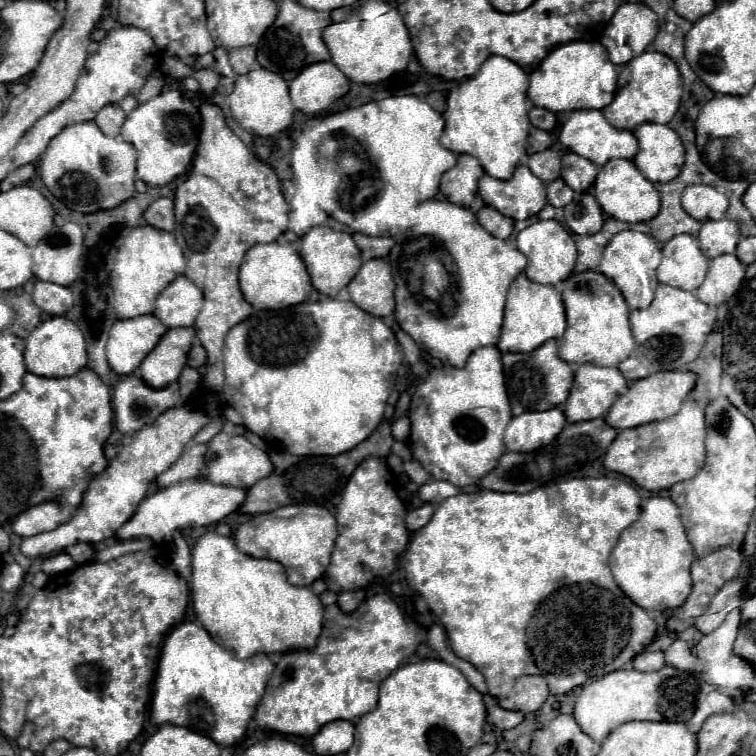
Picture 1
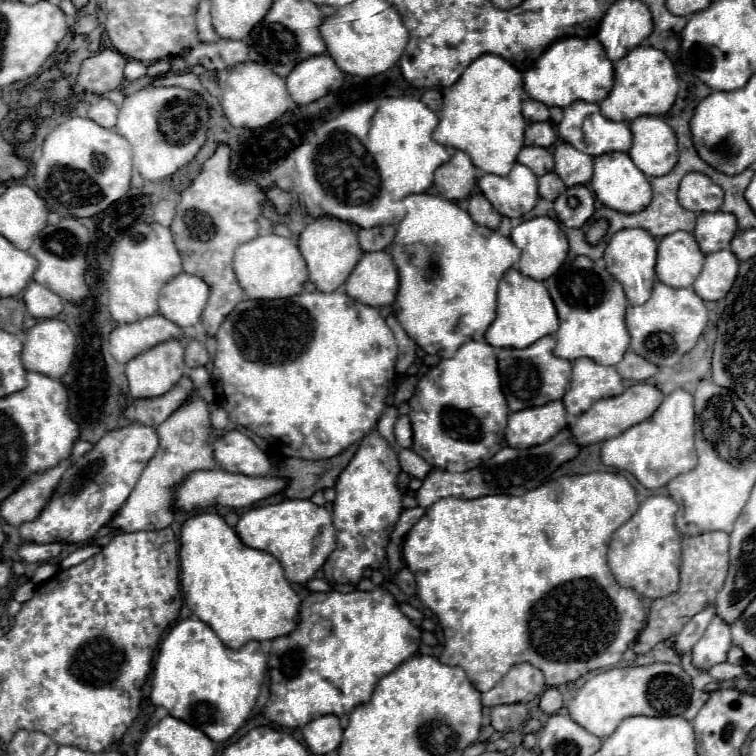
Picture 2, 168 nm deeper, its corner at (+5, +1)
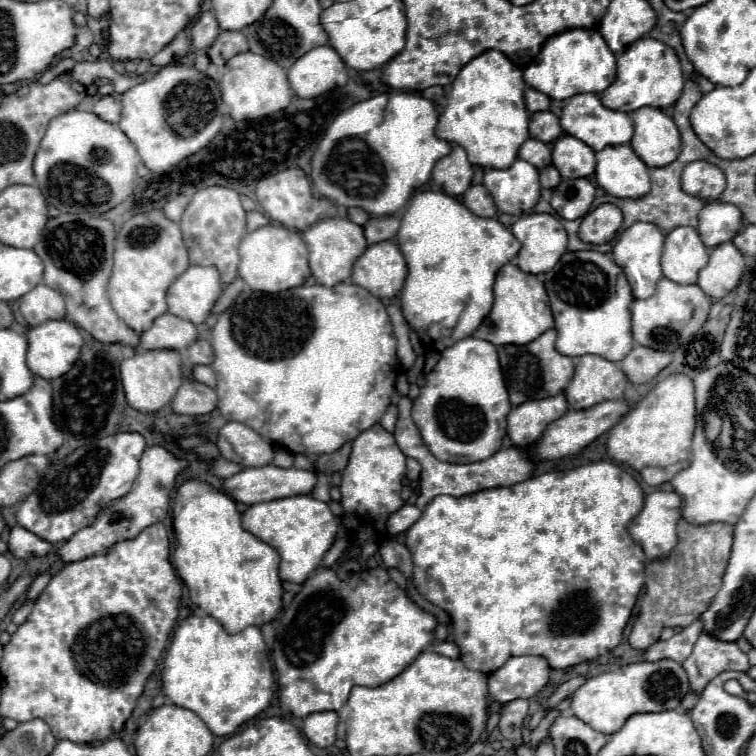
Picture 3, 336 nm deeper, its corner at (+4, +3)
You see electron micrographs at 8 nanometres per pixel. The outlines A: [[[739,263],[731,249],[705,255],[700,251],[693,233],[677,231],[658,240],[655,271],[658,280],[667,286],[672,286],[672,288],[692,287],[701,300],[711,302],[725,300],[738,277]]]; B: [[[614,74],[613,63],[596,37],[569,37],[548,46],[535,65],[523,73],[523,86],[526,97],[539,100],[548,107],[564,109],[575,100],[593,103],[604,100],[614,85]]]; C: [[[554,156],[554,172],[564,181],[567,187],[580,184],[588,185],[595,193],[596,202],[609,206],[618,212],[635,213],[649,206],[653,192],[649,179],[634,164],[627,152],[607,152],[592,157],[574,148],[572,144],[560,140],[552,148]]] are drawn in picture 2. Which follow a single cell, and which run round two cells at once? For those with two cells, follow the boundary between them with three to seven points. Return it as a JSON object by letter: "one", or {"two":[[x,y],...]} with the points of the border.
{"A":{"two":[[705,255],[703,266],[693,281],[692,286]]},"B":"one","C":{"two":[[593,157],[592,174],[588,184]]}}

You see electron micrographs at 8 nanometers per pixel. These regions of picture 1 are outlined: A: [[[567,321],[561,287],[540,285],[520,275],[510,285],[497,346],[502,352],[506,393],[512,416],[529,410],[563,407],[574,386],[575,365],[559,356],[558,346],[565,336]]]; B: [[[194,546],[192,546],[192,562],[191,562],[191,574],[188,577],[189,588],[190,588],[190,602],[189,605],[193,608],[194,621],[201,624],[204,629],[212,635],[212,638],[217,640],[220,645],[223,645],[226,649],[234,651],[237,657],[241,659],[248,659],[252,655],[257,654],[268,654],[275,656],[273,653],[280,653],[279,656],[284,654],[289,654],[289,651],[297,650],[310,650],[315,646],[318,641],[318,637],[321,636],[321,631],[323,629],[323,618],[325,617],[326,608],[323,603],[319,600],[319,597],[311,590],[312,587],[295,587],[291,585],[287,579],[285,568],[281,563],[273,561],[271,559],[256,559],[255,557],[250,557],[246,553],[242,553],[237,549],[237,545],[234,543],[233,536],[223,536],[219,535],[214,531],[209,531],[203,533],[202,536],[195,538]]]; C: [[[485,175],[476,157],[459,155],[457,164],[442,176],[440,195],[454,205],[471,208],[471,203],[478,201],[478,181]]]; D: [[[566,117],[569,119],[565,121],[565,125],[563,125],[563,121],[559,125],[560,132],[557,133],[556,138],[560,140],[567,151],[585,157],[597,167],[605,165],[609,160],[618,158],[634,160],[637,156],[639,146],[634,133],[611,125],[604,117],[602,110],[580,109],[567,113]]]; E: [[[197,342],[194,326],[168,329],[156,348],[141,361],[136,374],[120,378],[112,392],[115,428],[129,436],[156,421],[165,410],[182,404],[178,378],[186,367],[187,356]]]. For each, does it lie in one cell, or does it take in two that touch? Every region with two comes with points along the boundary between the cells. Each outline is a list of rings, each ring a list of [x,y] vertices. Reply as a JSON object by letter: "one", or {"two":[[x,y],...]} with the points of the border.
{"A":{"two":[[559,341],[549,339],[529,353],[502,352]]},"B":"one","C":"one","D":"one","E":{"two":[[137,373],[147,384],[155,388],[164,387],[174,381],[177,382]]}}

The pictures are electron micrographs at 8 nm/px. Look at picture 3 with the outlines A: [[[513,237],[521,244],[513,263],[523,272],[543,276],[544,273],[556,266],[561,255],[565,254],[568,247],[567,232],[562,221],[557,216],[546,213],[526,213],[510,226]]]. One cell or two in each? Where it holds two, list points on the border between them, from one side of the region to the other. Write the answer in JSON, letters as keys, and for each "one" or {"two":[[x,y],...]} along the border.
{"A":"one"}

